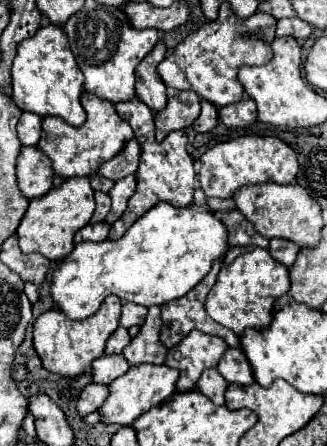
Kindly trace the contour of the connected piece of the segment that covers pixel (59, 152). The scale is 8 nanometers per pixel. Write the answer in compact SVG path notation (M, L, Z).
M83 93L81 103L87 113L87 121L81 127L71 127L69 123L63 123L59 117L43 119L39 149L53 161L53 171L65 179L95 175L97 169L105 161L113 159L125 147L125 143L133 137L129 123L125 123L117 115L113 103L107 103L105 99L99 99L97 95L91 95L91 93Z

